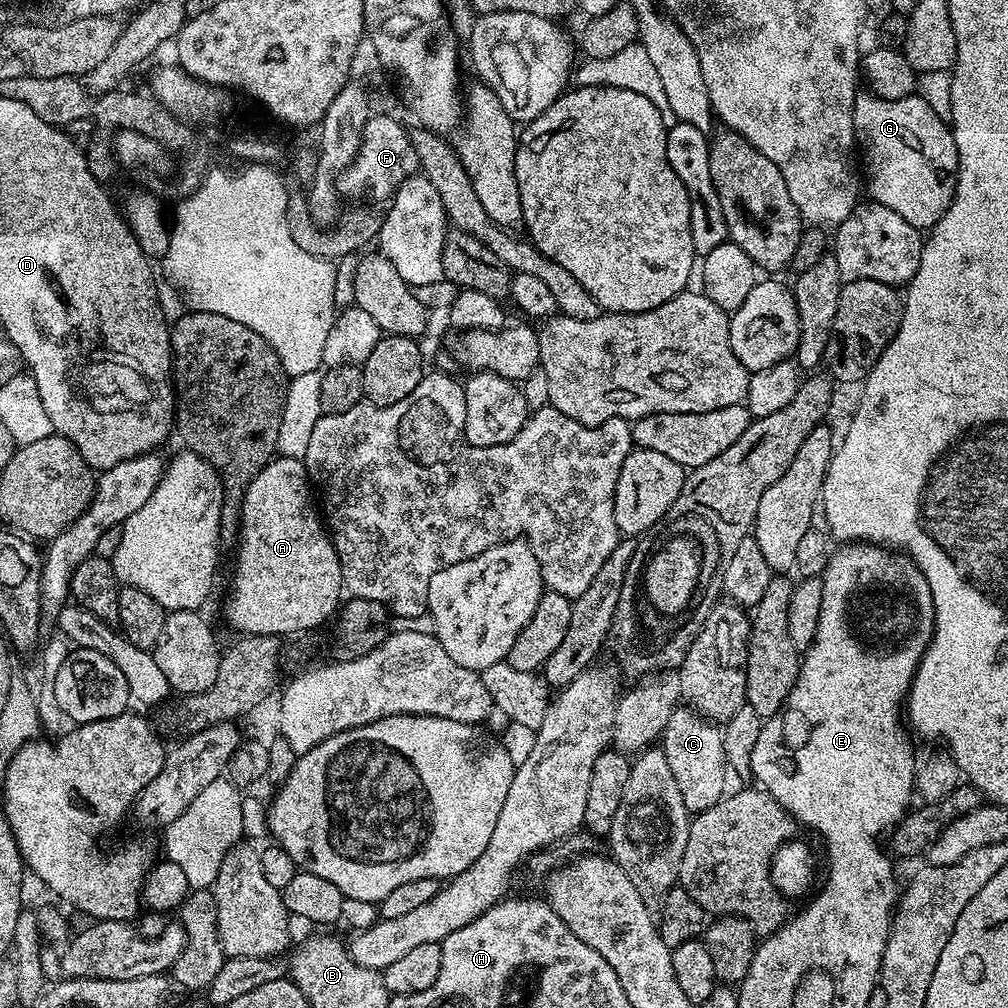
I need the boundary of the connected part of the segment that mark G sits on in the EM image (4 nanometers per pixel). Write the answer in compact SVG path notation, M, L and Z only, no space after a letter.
M919 94L897 100L857 95L854 106L856 143L862 149L862 168L868 171L866 192L873 201L890 206L910 226L931 230L952 205L958 172L958 146L951 127Z

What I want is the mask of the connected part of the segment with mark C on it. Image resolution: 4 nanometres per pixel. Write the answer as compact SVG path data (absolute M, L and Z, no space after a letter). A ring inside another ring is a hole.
M678 706L666 721L664 735L658 744L664 749L666 762L674 773L674 782L678 782L678 790L682 790L682 802L689 813L705 812L724 797L729 787L730 769L724 761L721 729L713 721L705 720L692 708Z

